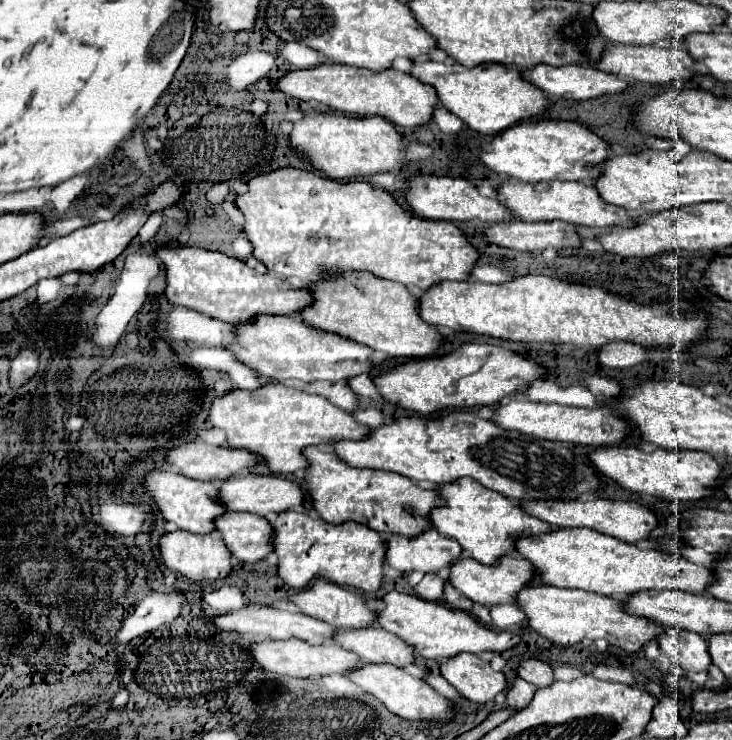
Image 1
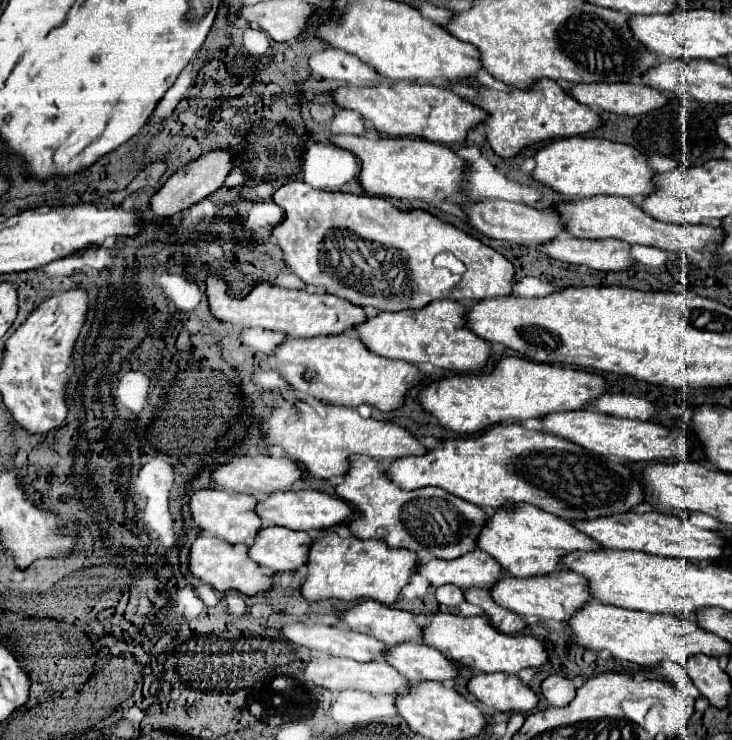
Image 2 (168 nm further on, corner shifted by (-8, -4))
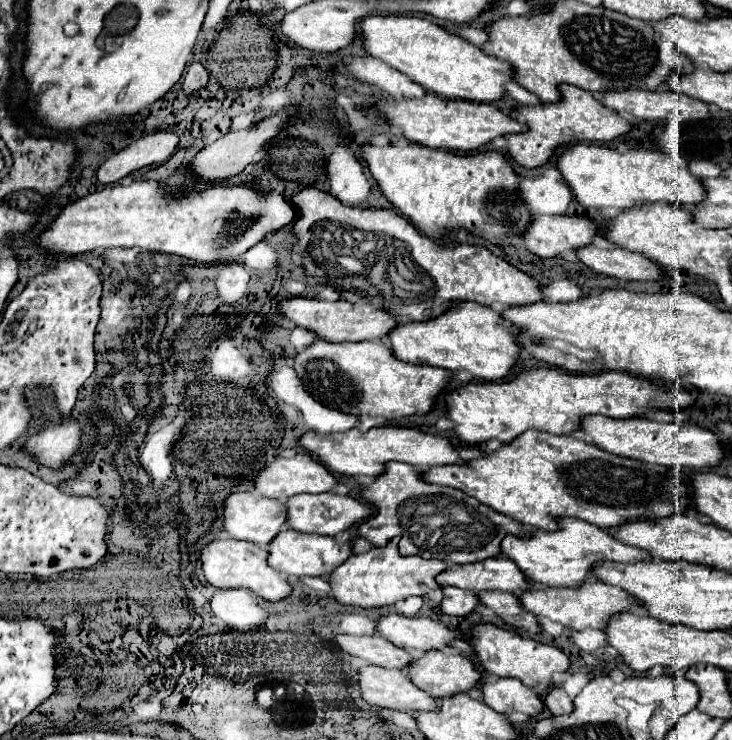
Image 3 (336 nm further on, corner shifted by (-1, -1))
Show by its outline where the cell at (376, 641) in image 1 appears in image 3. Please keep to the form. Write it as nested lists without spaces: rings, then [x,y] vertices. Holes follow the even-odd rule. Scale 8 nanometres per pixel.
[[[444,651],[424,653],[406,669],[406,675],[434,699],[468,693],[480,681],[480,673],[468,657]]]

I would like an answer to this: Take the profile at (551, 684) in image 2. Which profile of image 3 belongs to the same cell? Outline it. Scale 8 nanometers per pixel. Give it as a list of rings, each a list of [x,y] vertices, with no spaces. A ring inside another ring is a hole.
[[[554,687],[554,689],[546,695],[544,703],[546,703],[546,707],[552,711],[552,715],[562,715],[562,713],[566,715],[566,713],[574,711],[574,703],[570,701],[570,697],[566,695],[566,691],[564,691],[562,687]]]

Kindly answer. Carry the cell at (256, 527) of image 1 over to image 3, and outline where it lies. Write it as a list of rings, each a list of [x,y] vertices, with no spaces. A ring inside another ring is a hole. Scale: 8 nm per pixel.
[[[284,527],[276,539],[270,543],[270,557],[268,563],[276,571],[284,575],[294,575],[294,577],[328,577],[340,563],[344,563],[352,555],[352,543],[336,543],[334,537],[324,537],[324,535],[306,535],[298,533],[290,527]]]

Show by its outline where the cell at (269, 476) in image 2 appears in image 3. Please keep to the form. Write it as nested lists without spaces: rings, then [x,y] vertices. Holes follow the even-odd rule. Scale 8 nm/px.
[[[298,451],[292,457],[282,457],[280,455],[272,463],[268,463],[260,471],[260,475],[254,479],[254,493],[286,503],[294,495],[300,495],[300,493],[326,493],[326,491],[332,491],[336,485],[338,485],[338,479],[334,477],[334,473],[328,467],[324,467],[310,453]]]

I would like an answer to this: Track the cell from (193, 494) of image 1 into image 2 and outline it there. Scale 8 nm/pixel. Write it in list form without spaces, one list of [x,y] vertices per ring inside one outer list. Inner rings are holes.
[[[214,484],[213,488],[195,490],[191,494],[189,512],[191,512],[191,518],[197,524],[197,528],[201,528],[203,532],[209,532],[209,534],[213,534],[213,536],[217,536],[229,544],[237,544],[237,542],[251,544],[257,530],[261,528],[261,520],[255,514],[255,504],[257,504],[257,500],[253,496],[229,494],[219,484]]]

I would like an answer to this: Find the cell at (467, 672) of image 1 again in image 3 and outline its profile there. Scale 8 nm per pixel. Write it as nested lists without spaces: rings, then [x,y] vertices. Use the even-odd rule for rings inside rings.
[[[498,679],[496,683],[486,683],[482,691],[484,703],[498,713],[506,713],[512,709],[528,717],[536,717],[544,709],[540,695],[530,687],[522,685],[518,679]]]

